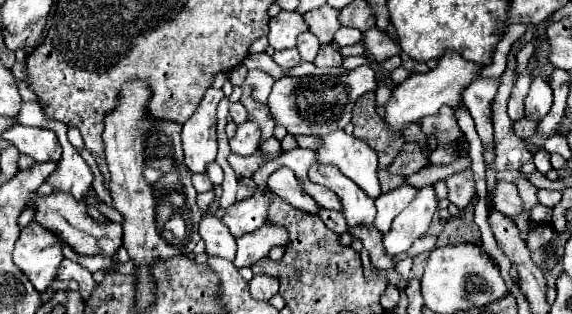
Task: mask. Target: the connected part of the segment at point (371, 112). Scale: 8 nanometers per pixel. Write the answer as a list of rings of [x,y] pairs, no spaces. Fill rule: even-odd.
[[[369,91],[357,99],[351,121],[355,125],[353,135],[357,135],[361,141],[365,141],[379,155],[379,179],[381,179],[383,193],[387,193],[395,187],[401,187],[405,183],[405,175],[389,173],[389,163],[393,163],[393,159],[401,151],[401,147],[405,145],[405,137],[389,135],[389,131],[385,131],[385,121],[377,113],[375,91]]]

